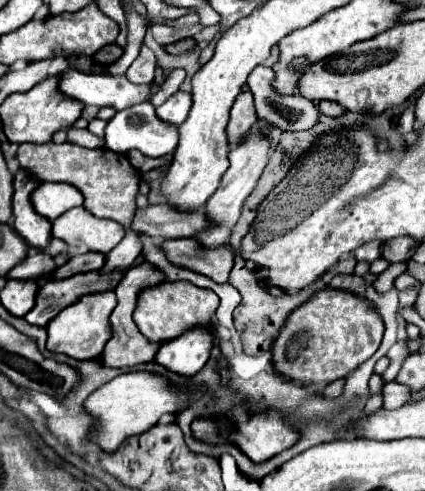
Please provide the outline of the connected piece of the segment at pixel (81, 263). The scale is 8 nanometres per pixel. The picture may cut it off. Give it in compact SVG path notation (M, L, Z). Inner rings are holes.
M83 253L83 255L73 255L67 263L59 265L53 275L49 279L53 281L61 281L61 279L69 279L77 273L89 273L89 271L99 271L101 265L105 263L105 255L101 253Z

